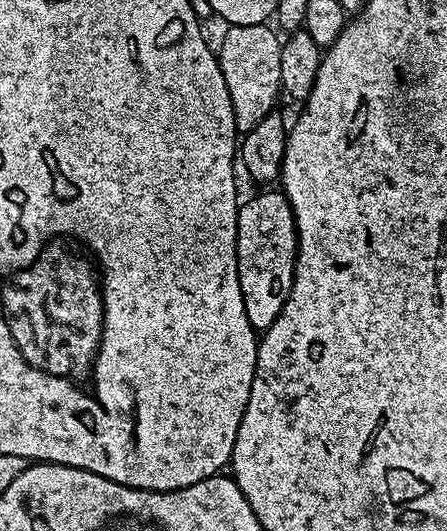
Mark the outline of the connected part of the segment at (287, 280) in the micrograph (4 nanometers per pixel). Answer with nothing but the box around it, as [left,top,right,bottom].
[236,189,298,333]

